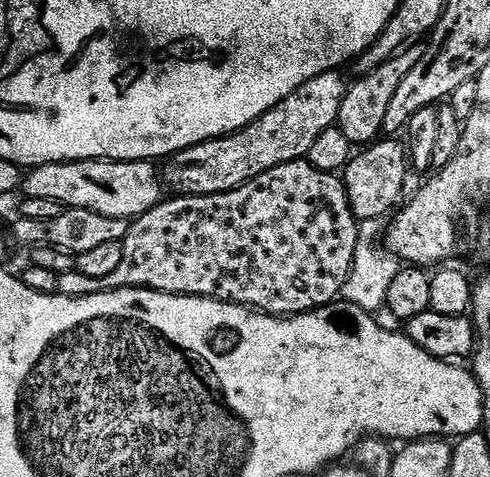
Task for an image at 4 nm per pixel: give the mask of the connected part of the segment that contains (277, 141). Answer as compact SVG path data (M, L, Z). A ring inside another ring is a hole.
M338 70L320 74L304 82L304 86L288 94L288 98L272 106L272 110L268 110L260 119L241 128L239 132L197 144L169 157L165 161L166 172L164 168L165 187L175 188L175 193L184 196L220 194L236 190L276 166L306 159L316 138L320 138L324 130L333 128L338 123L340 102L344 102L348 87L348 80L342 74Z

